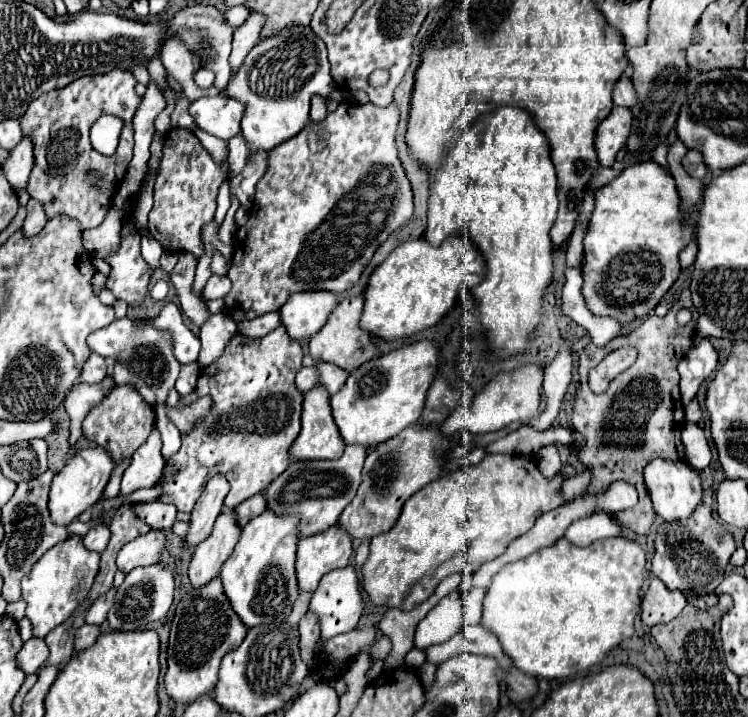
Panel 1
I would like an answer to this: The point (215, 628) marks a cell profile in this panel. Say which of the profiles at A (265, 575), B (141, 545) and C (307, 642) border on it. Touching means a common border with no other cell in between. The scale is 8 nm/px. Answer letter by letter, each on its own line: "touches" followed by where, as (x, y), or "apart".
A: touches (230, 605)
B: apart
C: apart

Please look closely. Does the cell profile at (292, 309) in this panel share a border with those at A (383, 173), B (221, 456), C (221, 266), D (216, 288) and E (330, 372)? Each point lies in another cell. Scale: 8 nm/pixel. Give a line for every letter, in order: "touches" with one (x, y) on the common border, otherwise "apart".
A: touches (309, 291)
B: touches (289, 335)
C: apart
D: apart
E: apart

